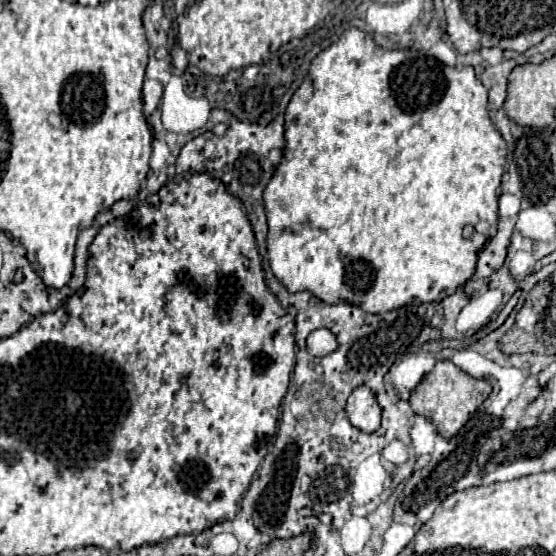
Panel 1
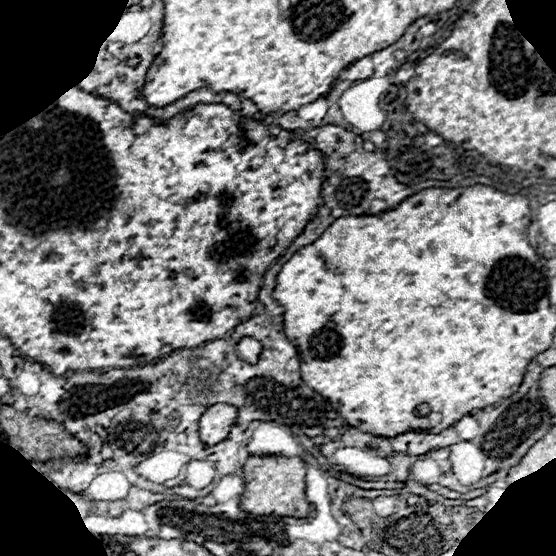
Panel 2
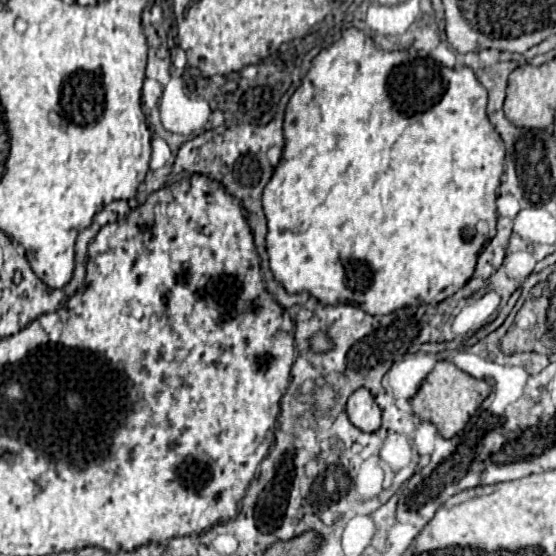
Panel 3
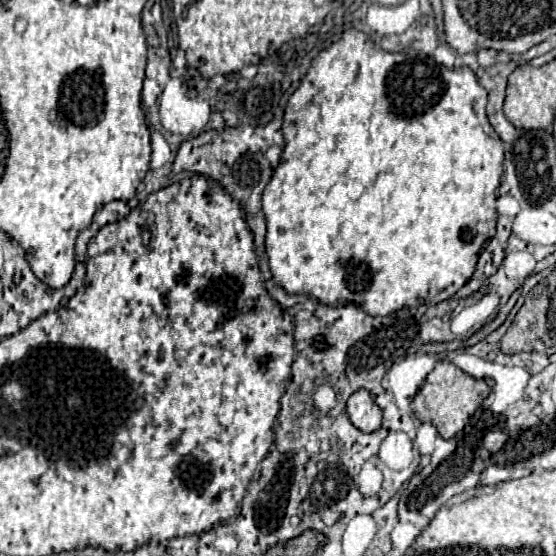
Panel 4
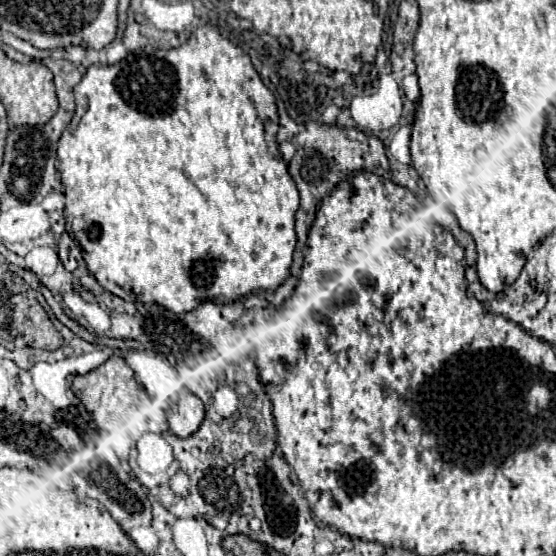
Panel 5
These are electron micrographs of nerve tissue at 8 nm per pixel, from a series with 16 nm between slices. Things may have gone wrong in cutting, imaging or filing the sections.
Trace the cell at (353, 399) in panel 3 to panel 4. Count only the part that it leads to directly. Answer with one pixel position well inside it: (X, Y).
(364, 414)

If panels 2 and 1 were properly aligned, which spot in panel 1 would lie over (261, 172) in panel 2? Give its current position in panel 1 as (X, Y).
(181, 233)

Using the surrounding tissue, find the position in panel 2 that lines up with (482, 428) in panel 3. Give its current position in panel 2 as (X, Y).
(268, 531)

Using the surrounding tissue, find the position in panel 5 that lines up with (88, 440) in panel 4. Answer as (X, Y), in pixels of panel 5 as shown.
(462, 444)

